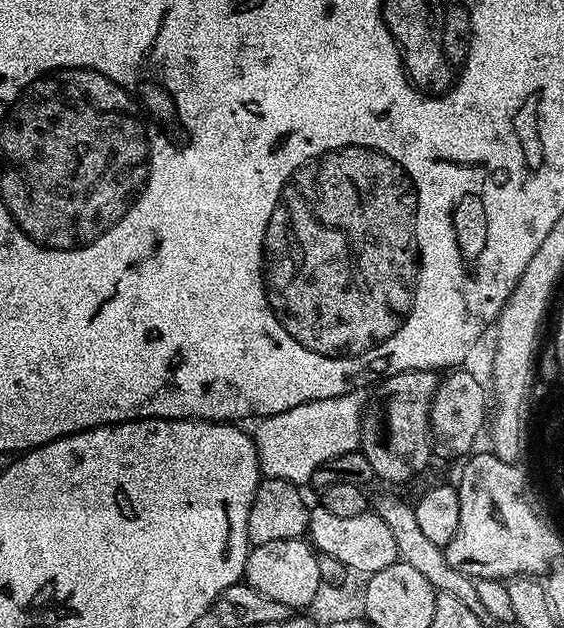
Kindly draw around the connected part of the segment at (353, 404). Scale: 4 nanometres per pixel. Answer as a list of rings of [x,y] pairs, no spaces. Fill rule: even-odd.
[[[356,393],[339,395],[294,405],[294,409],[286,409],[286,413],[263,416],[254,430],[261,472],[270,479],[285,479],[297,485],[308,485],[318,465],[342,453],[357,450],[361,446],[360,432],[366,418],[360,397]]]

